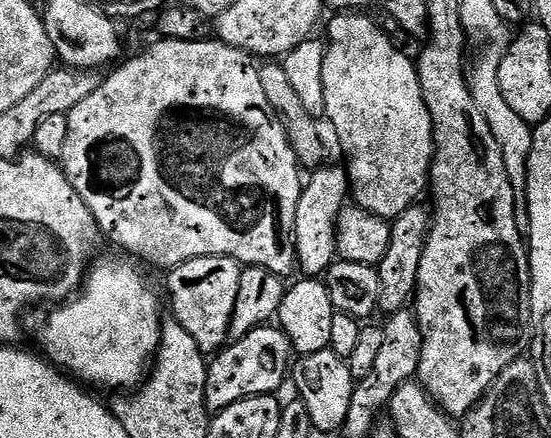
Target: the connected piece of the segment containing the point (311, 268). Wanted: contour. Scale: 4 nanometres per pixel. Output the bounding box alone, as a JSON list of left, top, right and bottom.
[294,165,351,276]

